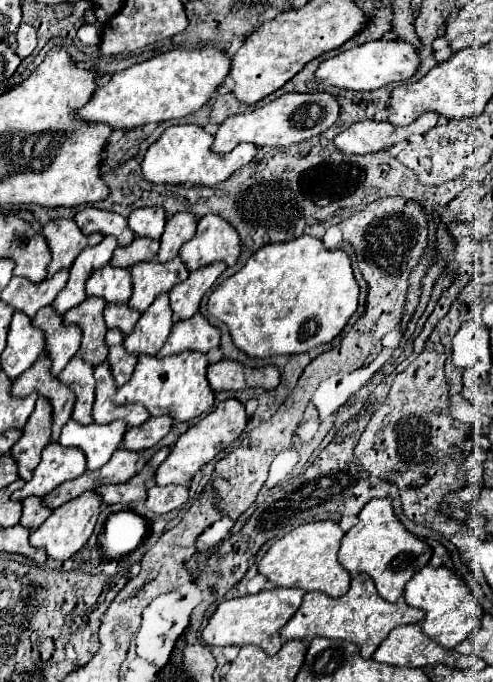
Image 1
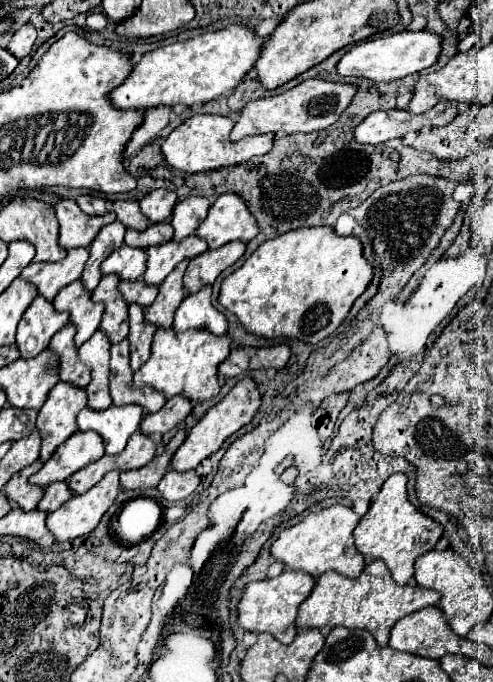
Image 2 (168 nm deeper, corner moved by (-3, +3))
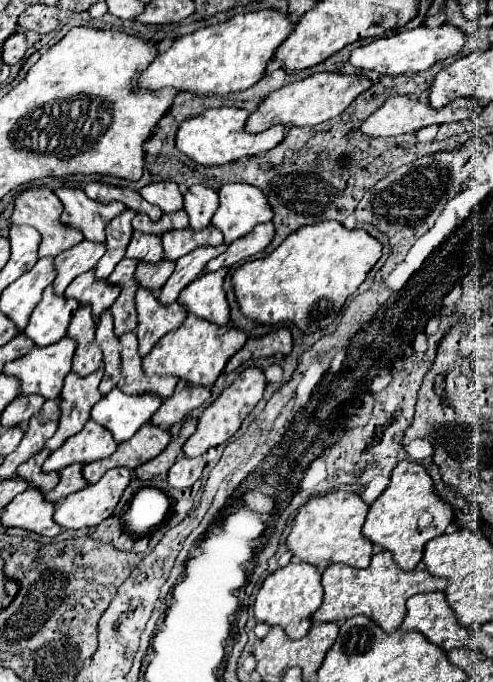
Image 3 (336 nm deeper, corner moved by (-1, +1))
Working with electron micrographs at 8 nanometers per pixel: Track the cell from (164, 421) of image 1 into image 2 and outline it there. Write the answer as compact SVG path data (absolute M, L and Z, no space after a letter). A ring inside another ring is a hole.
M174 396L156 414L146 414L144 416L144 420L140 424L140 432L146 434L146 436L166 434L178 422L182 422L188 416L190 410L192 410L192 404L184 396Z

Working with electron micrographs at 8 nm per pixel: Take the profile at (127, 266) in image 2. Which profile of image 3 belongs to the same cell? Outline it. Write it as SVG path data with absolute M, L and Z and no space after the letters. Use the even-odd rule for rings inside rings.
M132 234L130 246L126 250L126 258L138 258L142 262L158 262L162 260L162 240L156 234Z

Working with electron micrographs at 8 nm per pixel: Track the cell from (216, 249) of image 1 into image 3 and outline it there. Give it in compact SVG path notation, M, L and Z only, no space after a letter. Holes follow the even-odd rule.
M230 182L220 188L220 206L212 218L212 226L222 230L224 244L230 244L248 234L256 224L270 222L272 218L272 206L258 186Z

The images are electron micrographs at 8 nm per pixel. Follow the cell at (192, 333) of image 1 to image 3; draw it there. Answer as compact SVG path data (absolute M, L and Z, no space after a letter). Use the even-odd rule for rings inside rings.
M222 268L216 272L204 272L182 290L178 300L186 306L190 314L196 314L218 326L228 324L230 306L224 292L226 274L228 274L228 268Z

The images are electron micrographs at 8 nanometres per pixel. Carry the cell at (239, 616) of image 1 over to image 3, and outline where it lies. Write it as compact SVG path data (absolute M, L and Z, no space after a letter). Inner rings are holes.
M288 562L284 568L278 568L270 574L254 602L254 618L270 626L282 626L290 638L304 638L312 626L312 614L322 606L324 590L320 584L320 574L316 566L304 562Z

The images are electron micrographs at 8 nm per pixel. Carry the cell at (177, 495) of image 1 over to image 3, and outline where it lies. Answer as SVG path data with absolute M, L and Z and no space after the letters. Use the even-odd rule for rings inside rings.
M182 456L180 460L176 460L176 464L168 472L170 486L180 488L180 490L192 486L202 476L204 464L206 462L204 462L202 456L198 456L198 458L186 458L186 456Z

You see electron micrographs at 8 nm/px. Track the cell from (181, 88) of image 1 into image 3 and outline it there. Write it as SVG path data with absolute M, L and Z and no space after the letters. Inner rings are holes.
M262 8L248 14L236 14L224 22L200 28L178 38L172 48L158 54L158 58L142 72L138 86L146 90L176 88L180 92L194 92L198 96L242 92L254 86L272 60L276 48L290 36L294 22L288 14L274 8Z

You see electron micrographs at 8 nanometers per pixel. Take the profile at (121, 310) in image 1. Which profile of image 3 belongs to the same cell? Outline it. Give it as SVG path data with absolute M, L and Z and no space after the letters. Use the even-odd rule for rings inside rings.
M142 262L136 268L136 280L144 288L160 290L166 284L166 278L170 278L170 274L174 272L174 266L176 262L156 262L156 264Z

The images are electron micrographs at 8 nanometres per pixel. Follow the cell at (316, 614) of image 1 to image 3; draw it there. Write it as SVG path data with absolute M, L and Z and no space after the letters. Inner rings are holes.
M382 550L372 556L368 568L350 568L346 564L332 564L322 574L324 604L312 614L312 622L344 622L356 614L372 618L382 630L394 632L406 616L406 600L412 594L446 590L446 578L434 578L428 570L402 570L394 558Z

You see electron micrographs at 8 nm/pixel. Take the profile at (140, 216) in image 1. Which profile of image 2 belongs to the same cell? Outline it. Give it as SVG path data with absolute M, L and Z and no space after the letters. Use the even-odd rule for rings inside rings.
M154 190L140 200L140 210L150 224L166 222L172 216L176 204L176 194L170 190Z

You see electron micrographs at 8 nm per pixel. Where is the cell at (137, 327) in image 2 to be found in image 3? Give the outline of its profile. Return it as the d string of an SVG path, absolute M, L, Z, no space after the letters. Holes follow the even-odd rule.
M138 288L136 292L136 310L138 310L138 340L140 340L140 354L146 356L152 346L170 330L176 330L184 318L188 316L178 300L170 306L162 306L158 302L158 292L150 288Z

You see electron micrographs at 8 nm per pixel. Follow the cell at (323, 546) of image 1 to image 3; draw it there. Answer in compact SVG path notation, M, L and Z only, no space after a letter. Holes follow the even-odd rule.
M336 490L324 496L314 496L308 500L308 504L302 506L302 510L298 512L296 520L294 520L294 528L286 538L288 550L294 552L296 560L300 562L308 562L312 566L316 566L320 572L324 572L330 564L348 564L354 568L366 568L370 564L370 558L374 554L374 544L362 534L362 524L366 520L368 514L368 504L360 498L360 494L356 492L344 492L344 490Z

